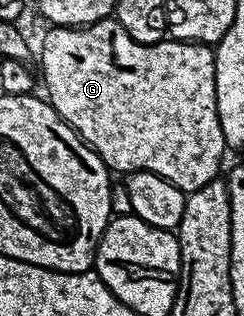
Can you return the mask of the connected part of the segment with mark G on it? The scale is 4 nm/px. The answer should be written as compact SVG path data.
M107 19L104 21L97 21L91 25L83 25L81 27L50 27L47 28L46 38L42 41L42 73L40 69L40 77L46 80L46 93L51 107L63 117L66 122L69 123L77 132L79 137L90 146L91 149L97 153L98 158L104 162L106 168L113 171L115 174L122 173L121 175L129 175L132 173L155 173L160 175L164 179L168 179L177 187L181 189L183 193L189 195L195 193L200 187L204 187L210 181L215 180L219 176L218 168L222 165L222 152L227 152L228 146L224 139L224 131L220 127L220 119L218 118L218 108L216 107L216 79L214 78L214 49L211 46L201 44L196 41L176 41L173 39L163 39L152 43L151 45L145 45L144 43L136 43L128 35L128 31L124 31L124 27L120 27L120 23L116 19Z

